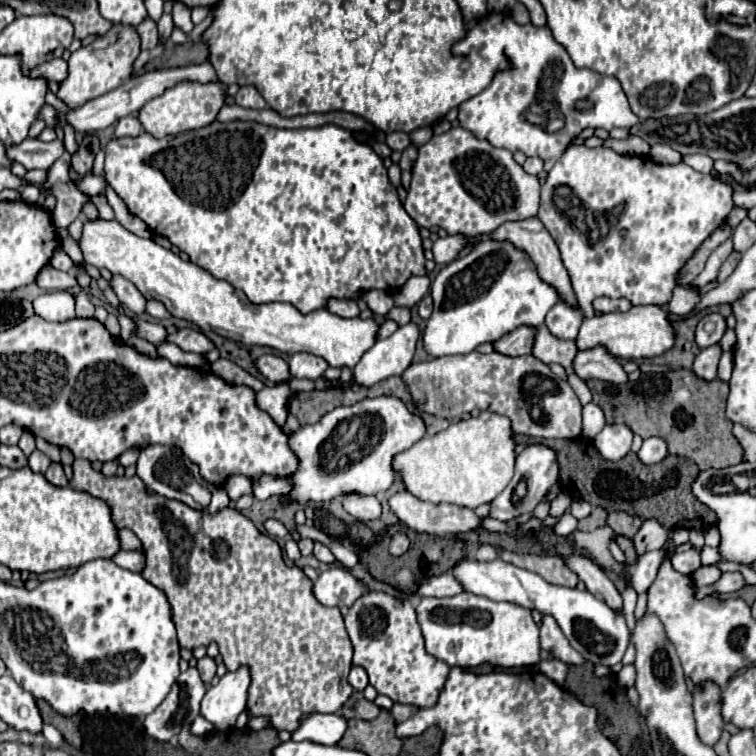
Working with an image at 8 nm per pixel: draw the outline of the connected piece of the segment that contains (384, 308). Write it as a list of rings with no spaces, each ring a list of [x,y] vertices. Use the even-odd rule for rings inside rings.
[[[370,290],[362,298],[366,300],[366,304],[368,304],[368,308],[372,310],[374,316],[386,316],[394,308],[392,296],[384,290]]]

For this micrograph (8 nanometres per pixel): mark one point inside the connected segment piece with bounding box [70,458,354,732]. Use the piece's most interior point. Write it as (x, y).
(226, 583)

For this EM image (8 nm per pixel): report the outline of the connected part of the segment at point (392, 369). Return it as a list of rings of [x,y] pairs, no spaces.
[[[414,322],[400,326],[392,336],[376,340],[376,344],[356,364],[354,382],[372,386],[390,376],[402,376],[404,368],[412,364],[420,330]]]

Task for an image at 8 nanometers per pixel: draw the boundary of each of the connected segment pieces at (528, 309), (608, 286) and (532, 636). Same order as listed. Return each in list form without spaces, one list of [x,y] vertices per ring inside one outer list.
[[[490,238],[480,240],[466,256],[460,256],[454,262],[446,264],[436,274],[430,286],[430,294],[434,300],[434,312],[426,322],[422,340],[424,340],[426,352],[434,358],[470,354],[480,344],[496,342],[500,340],[500,336],[506,336],[508,332],[520,326],[538,328],[540,324],[544,324],[544,316],[548,314],[548,310],[556,302],[560,302],[560,292],[556,292],[552,284],[540,280],[536,266],[532,264],[532,260],[528,260],[526,252],[520,252],[520,248],[516,248],[514,244],[508,244],[508,240],[490,240]]]
[[[570,146],[556,160],[546,182],[542,184],[538,218],[558,244],[562,262],[576,292],[576,300],[586,318],[590,318],[594,316],[592,300],[598,296],[626,298],[634,306],[666,306],[672,298],[682,266],[716,228],[726,224],[726,218],[734,208],[732,194],[732,186],[710,174],[696,172],[688,164],[664,166],[652,162],[648,156],[620,156],[604,146]]]
[[[462,592],[452,598],[420,598],[416,606],[426,650],[448,666],[474,668],[492,664],[500,668],[522,668],[540,662],[540,638],[532,612],[510,602],[494,602],[486,596]]]

